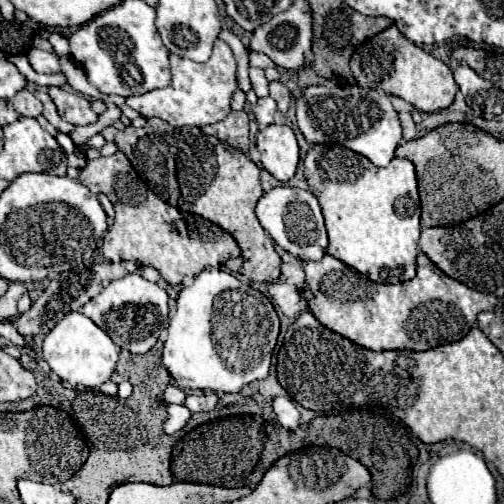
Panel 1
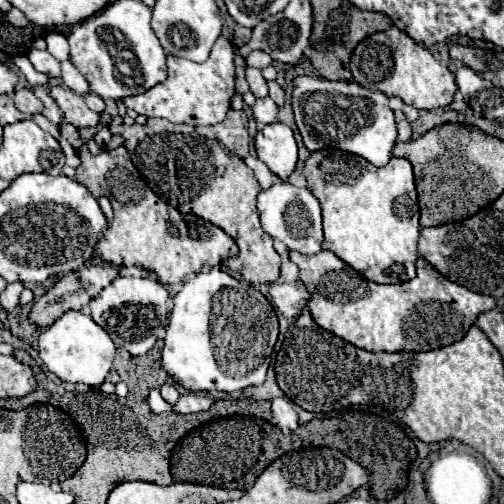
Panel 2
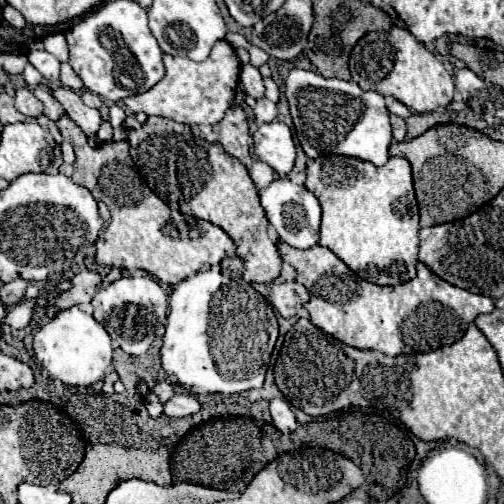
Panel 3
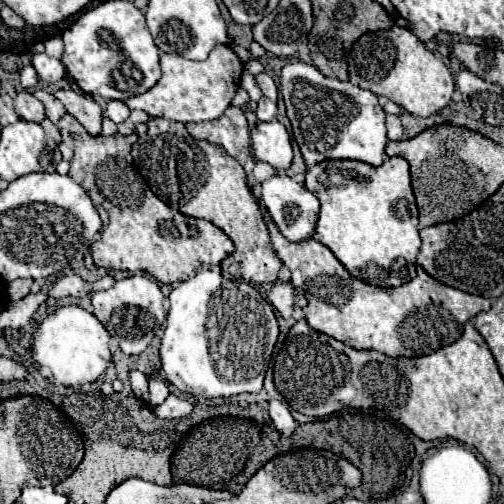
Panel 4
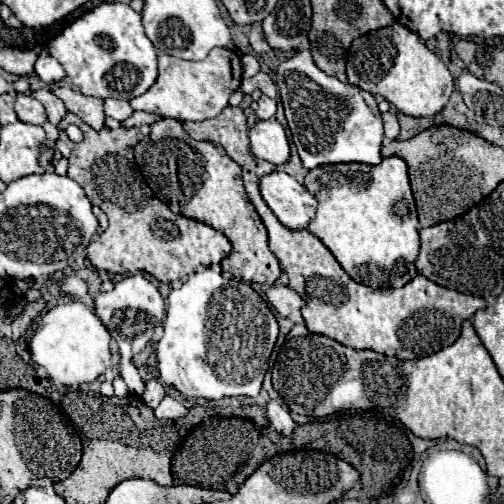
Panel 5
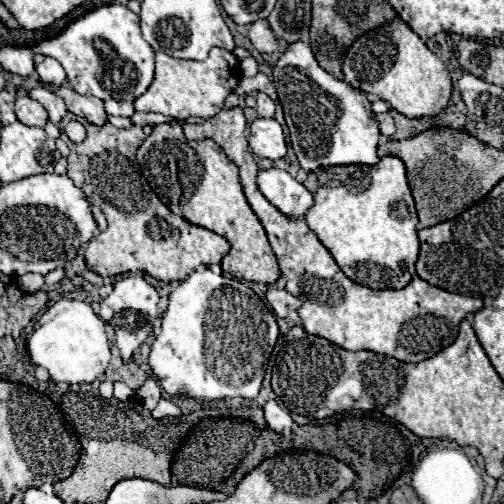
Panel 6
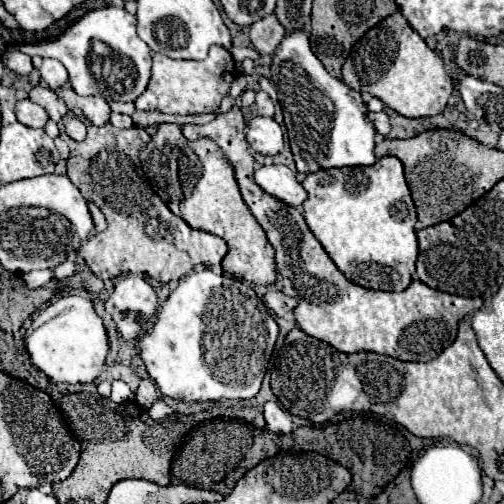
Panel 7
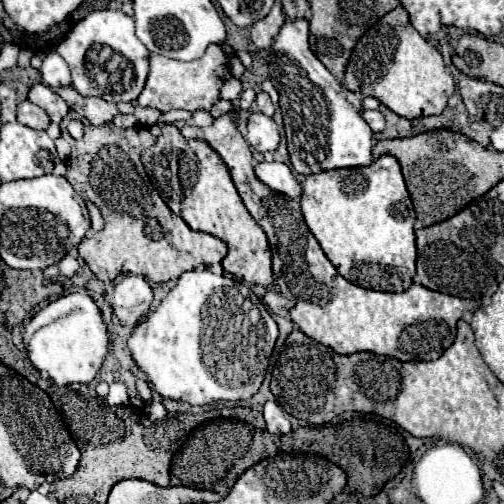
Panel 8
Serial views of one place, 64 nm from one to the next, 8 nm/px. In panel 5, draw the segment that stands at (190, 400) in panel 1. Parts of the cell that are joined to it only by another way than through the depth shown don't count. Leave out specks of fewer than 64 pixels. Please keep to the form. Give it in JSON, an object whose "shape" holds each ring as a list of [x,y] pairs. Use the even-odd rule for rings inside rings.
{"shape":[[[166,396],[160,402],[160,406],[154,410],[154,416],[156,418],[172,418],[172,420],[176,420],[176,418],[182,418],[186,414],[188,414],[188,408],[182,402],[174,400],[172,396]]]}

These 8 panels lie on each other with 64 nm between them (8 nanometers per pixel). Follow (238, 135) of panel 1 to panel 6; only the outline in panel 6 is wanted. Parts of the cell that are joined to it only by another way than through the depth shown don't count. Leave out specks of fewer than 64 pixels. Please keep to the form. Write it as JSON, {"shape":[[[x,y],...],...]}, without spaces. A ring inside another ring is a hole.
{"shape":[[[240,106],[222,110],[218,116],[208,118],[202,124],[184,122],[184,134],[188,140],[214,140],[240,168],[240,180],[244,186],[246,200],[268,234],[280,270],[288,280],[286,290],[304,300],[298,314],[308,334],[322,336],[352,352],[372,350],[378,354],[392,356],[400,362],[422,362],[438,354],[442,348],[450,346],[456,340],[458,326],[466,318],[466,314],[482,308],[484,302],[480,298],[446,292],[428,284],[420,276],[414,276],[412,282],[402,290],[372,290],[352,282],[340,270],[336,260],[332,260],[332,254],[324,248],[324,244],[306,226],[304,220],[290,220],[282,216],[258,190],[258,166],[248,148],[246,118]]]}

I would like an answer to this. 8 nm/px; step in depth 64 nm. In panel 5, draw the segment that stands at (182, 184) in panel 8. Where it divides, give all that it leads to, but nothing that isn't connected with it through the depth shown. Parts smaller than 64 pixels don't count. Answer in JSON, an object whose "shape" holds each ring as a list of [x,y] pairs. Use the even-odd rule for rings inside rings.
{"shape":[[[156,120],[150,128],[150,134],[136,144],[134,156],[152,192],[172,210],[210,224],[232,242],[232,254],[221,262],[223,272],[244,282],[274,284],[282,268],[268,248],[268,232],[244,190],[242,168],[220,146],[192,140],[178,120]]]}

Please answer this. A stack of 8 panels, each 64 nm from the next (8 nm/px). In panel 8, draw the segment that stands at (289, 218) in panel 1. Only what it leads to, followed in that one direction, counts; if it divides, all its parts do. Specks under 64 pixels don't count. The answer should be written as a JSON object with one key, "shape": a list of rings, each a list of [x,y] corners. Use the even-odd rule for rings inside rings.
{"shape":[[[260,162],[256,166],[256,176],[260,178],[262,184],[266,184],[274,192],[280,192],[288,198],[300,198],[302,194],[302,186],[294,180],[294,174],[286,164]]]}

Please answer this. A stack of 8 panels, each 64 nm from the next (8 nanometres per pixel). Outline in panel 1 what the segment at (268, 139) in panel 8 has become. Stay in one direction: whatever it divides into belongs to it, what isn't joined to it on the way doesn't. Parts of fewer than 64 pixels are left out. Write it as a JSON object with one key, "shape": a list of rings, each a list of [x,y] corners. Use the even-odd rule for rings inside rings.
{"shape":[[[270,124],[256,136],[256,146],[260,150],[260,164],[276,180],[288,182],[296,174],[300,148],[292,128]]]}

